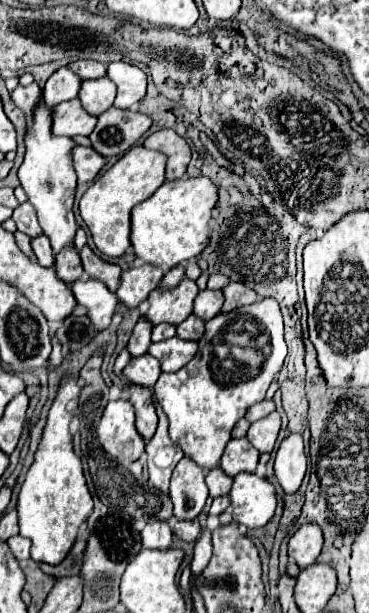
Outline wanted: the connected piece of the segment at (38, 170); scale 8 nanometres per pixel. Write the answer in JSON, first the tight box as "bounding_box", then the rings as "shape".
{"bounding_box":[18,99,78,254],"shape":[[[40,99],[32,111],[32,123],[28,123],[26,127],[24,143],[26,143],[26,153],[18,169],[18,177],[22,189],[28,195],[28,201],[38,211],[40,225],[44,227],[52,243],[54,254],[58,254],[68,243],[74,241],[78,227],[72,213],[74,193],[76,193],[76,171],[72,167],[72,149],[76,147],[76,143],[70,137],[58,137],[52,133],[52,107],[48,107],[44,99]]]}

